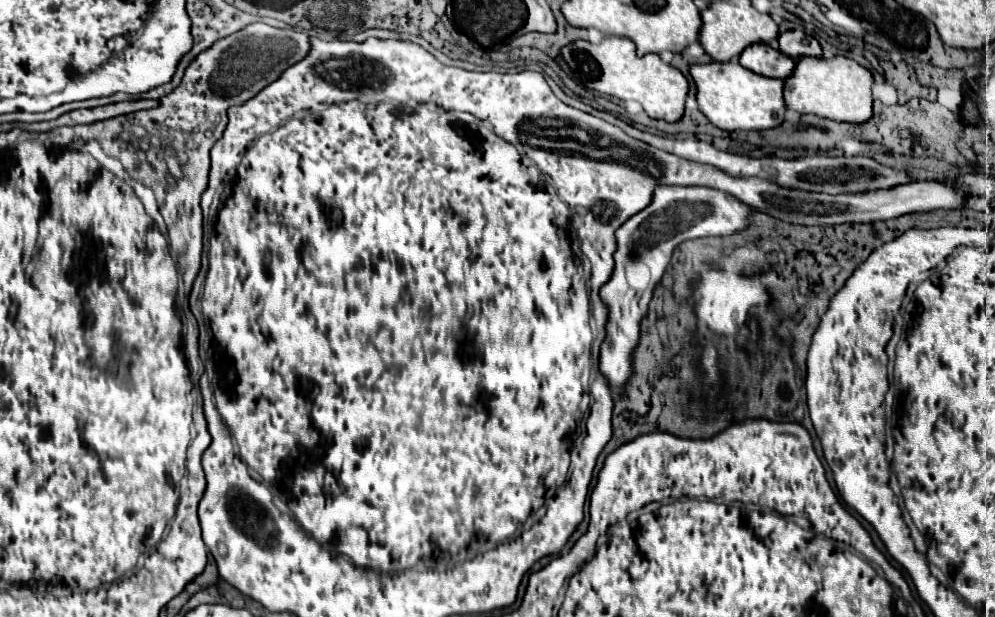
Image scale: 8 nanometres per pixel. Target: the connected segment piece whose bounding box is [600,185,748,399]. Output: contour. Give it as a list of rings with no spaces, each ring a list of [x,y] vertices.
[[[658,185],[646,209],[632,215],[616,229],[616,253],[612,279],[600,289],[600,297],[608,307],[606,339],[600,347],[600,373],[616,399],[624,395],[624,387],[634,377],[634,351],[640,341],[640,321],[648,313],[652,291],[660,283],[672,251],[686,239],[732,235],[746,227],[748,207],[738,199],[710,187],[696,185]]]

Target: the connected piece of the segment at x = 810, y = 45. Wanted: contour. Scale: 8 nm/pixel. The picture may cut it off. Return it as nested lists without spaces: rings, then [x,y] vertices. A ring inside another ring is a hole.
[[[784,31],[784,33],[780,33],[778,45],[780,45],[780,51],[784,55],[790,55],[792,59],[798,59],[802,55],[822,57],[822,49],[820,49],[818,41],[810,35],[806,35],[804,31]]]

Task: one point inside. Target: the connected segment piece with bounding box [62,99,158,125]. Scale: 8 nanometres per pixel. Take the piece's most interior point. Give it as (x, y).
(96, 113)

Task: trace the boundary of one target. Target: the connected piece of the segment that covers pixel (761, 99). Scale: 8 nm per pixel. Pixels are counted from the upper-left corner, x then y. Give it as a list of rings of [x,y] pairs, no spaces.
[[[730,59],[726,63],[710,61],[690,65],[690,75],[696,83],[696,101],[700,111],[720,129],[726,131],[750,131],[750,129],[772,129],[784,121],[784,99],[782,99],[782,79],[772,79],[748,71]]]

